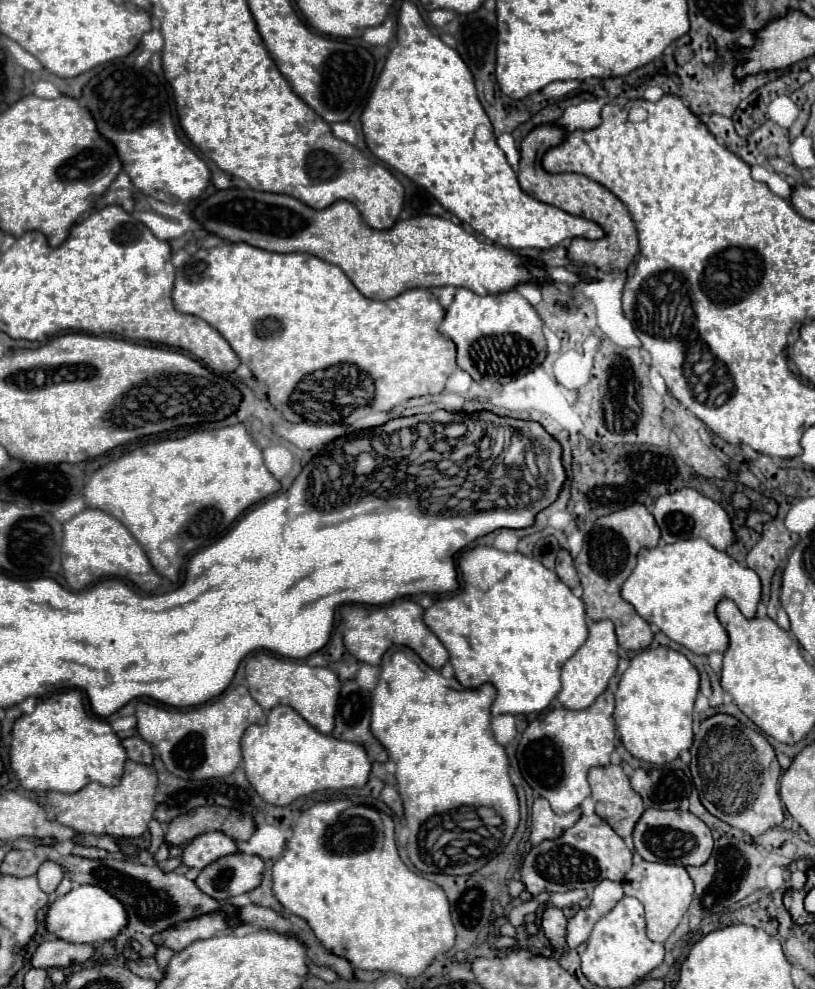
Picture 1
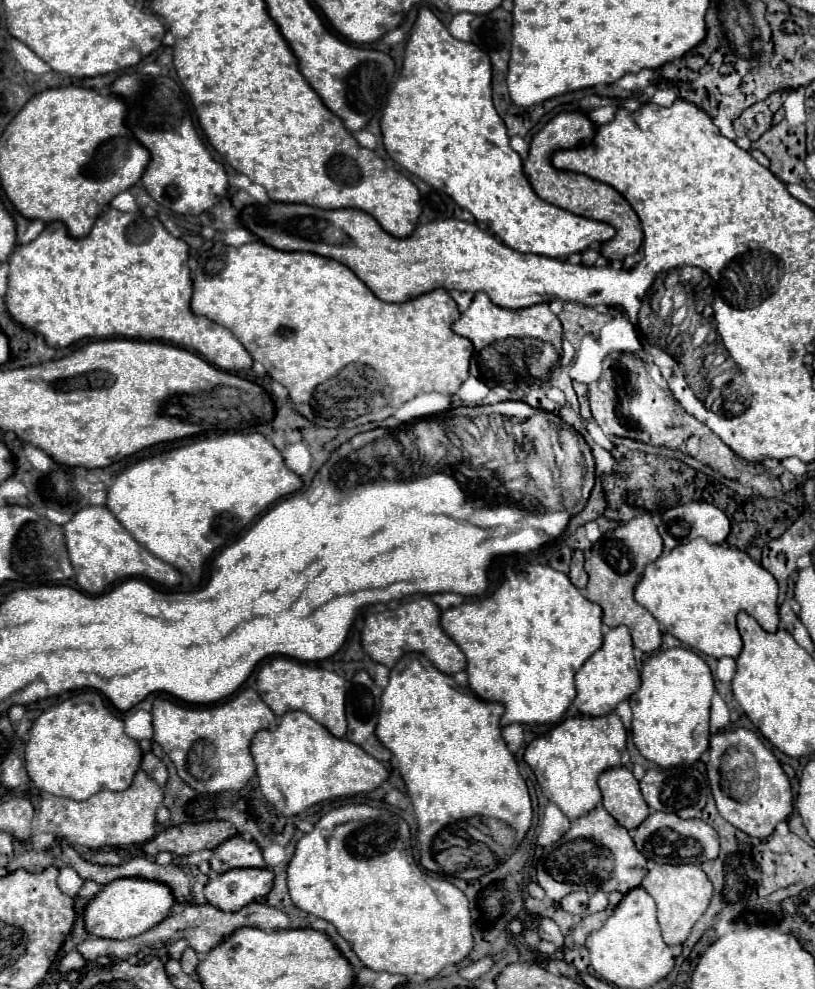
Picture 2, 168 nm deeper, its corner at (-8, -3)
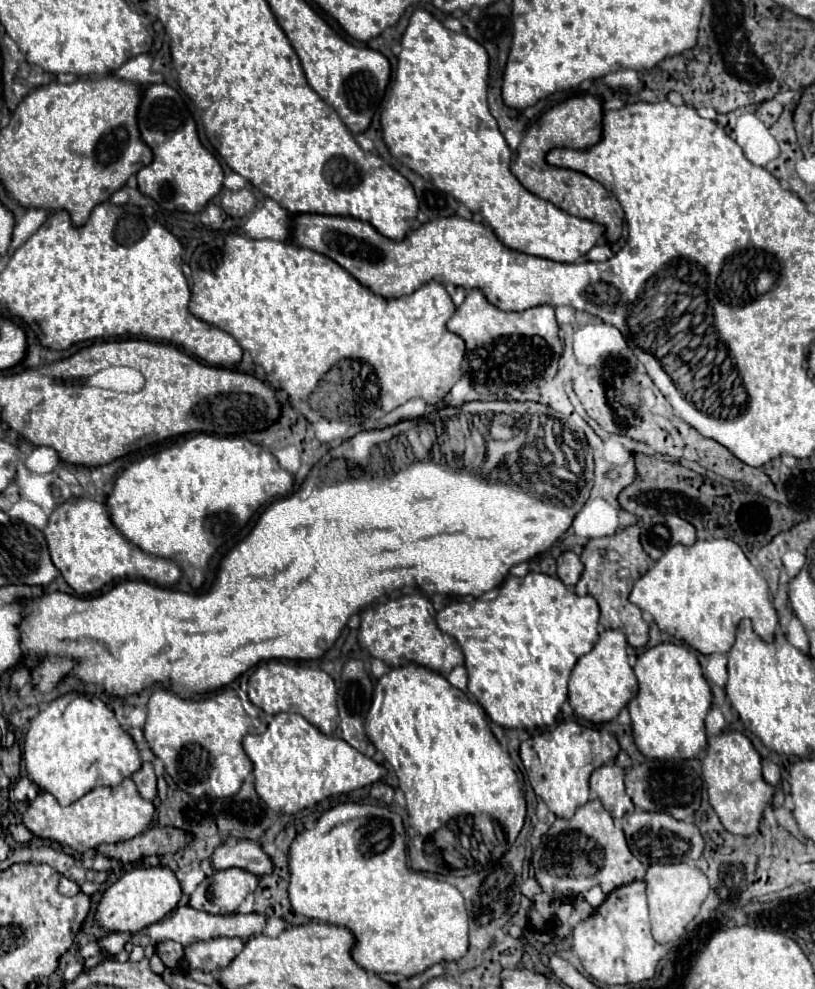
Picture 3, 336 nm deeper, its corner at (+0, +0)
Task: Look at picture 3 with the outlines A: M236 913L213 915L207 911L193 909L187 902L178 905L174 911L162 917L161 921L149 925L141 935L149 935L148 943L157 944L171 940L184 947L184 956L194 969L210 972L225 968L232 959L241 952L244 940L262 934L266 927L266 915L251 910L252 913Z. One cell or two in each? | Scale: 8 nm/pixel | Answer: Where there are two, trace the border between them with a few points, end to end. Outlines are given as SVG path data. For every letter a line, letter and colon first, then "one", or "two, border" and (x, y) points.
A: two, border (243, 940), (238, 937), (216, 936), (212, 939), (192, 942), (184, 948)

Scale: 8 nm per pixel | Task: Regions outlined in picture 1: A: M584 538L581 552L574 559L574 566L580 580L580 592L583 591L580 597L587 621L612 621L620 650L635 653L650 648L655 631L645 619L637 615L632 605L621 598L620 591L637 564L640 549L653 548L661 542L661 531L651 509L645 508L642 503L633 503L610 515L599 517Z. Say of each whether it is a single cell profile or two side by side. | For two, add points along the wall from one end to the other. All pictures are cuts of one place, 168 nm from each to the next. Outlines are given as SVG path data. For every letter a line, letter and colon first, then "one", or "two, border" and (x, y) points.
A: one

